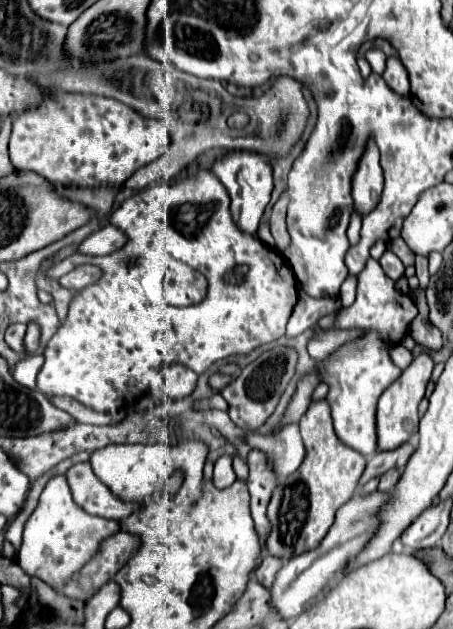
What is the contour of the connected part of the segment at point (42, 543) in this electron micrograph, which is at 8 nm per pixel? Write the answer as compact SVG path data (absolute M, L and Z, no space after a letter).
M64 475L50 479L46 489L38 499L38 507L28 517L24 525L22 545L16 555L16 563L26 571L28 577L38 577L52 589L62 589L72 581L72 575L78 573L98 551L104 539L122 529L120 521L102 519L84 513L72 499Z

